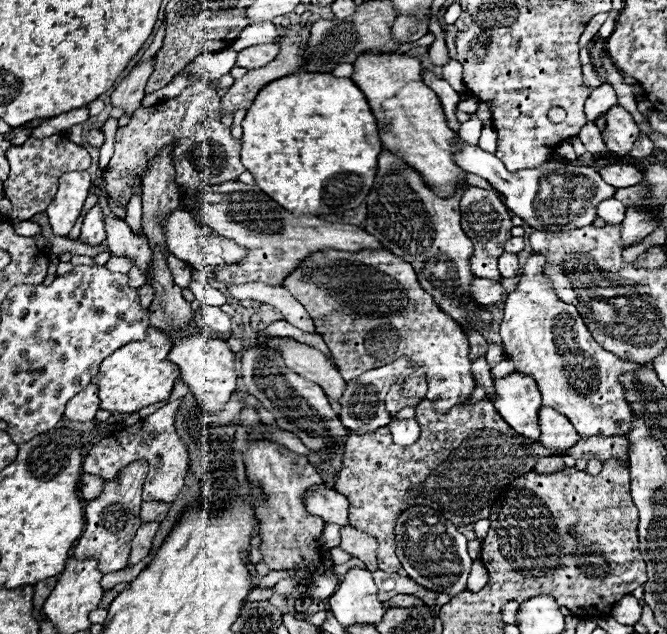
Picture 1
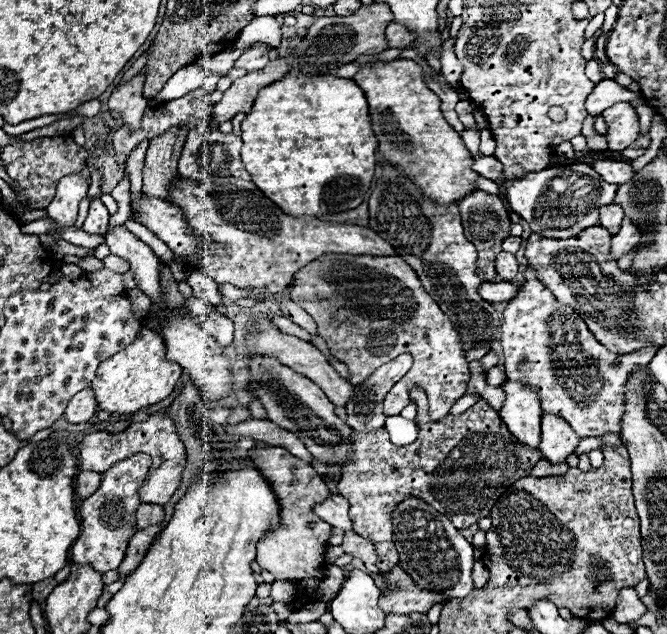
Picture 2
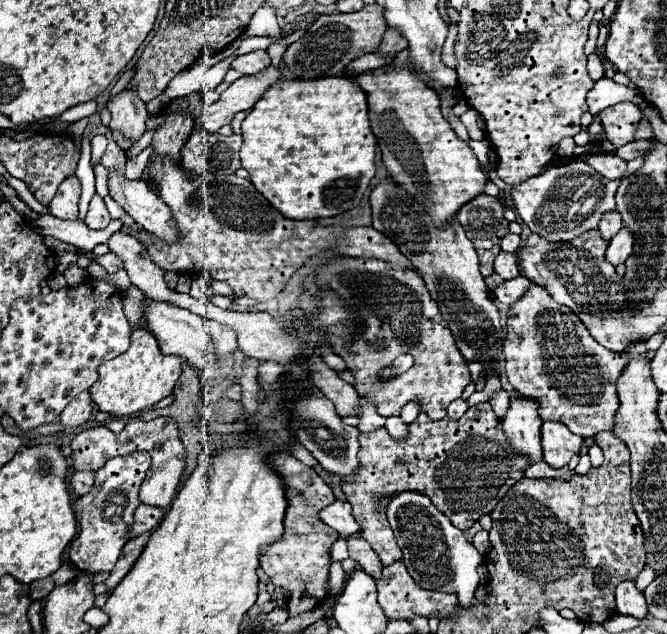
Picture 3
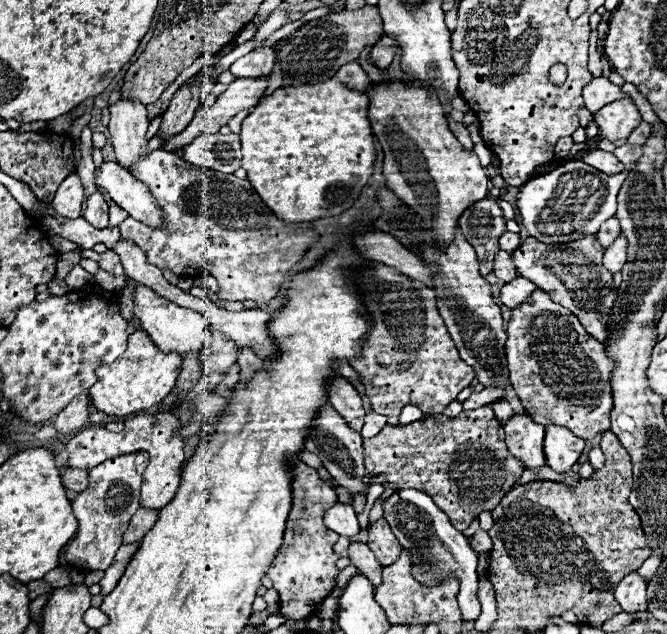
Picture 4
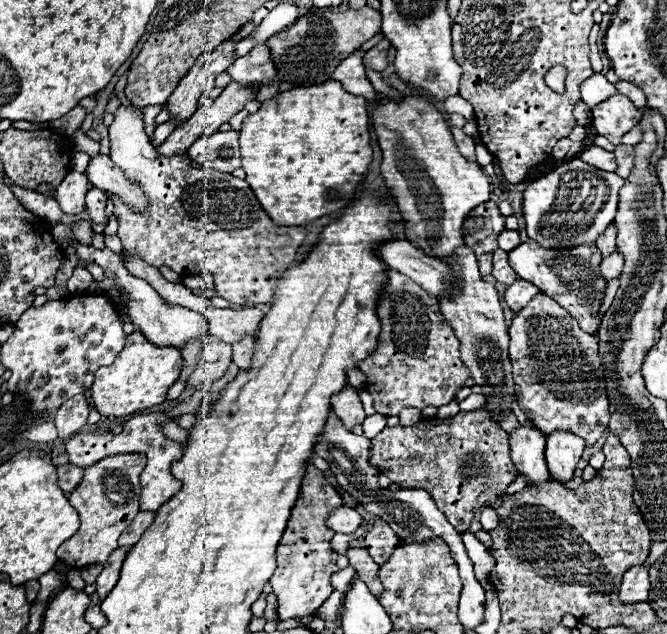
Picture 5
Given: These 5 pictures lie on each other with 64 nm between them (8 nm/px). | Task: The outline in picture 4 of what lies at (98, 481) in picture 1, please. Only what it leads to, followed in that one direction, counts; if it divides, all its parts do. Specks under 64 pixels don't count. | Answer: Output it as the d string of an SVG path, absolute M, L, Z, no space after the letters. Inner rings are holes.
M66 468L62 474L62 482L64 482L66 490L80 494L82 490L88 488L88 472L80 470L80 468Z

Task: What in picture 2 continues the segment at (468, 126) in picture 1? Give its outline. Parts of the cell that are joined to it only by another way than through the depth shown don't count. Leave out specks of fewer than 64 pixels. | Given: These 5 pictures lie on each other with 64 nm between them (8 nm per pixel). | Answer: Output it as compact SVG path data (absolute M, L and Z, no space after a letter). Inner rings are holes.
M478 126L466 128L466 130L462 132L462 140L464 140L464 144L466 144L466 148L468 148L470 152L480 152L480 150L478 150L478 144L480 144L480 128L478 128Z

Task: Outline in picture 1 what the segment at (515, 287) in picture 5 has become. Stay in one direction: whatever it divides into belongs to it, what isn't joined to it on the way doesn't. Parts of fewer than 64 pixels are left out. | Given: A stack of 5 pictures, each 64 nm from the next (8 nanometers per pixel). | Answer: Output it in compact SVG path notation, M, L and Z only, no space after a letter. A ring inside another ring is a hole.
M480 276L472 278L468 294L480 306L488 306L488 304L494 304L494 302L506 298L506 290L500 282L494 282L490 278L480 278Z

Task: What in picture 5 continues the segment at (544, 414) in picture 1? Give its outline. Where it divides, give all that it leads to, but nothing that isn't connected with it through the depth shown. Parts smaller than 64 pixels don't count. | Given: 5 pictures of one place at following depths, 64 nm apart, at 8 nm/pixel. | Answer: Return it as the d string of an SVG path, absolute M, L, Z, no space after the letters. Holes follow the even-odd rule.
M554 430L546 436L546 462L556 482L564 484L574 476L576 464L584 448L586 444L582 438L564 430Z

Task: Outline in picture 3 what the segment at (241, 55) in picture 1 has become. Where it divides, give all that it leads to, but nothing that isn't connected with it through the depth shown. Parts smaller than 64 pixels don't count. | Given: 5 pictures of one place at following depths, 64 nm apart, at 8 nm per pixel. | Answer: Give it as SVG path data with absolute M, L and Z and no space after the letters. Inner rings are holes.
M254 50L250 54L244 54L244 56L238 56L234 62L232 62L232 68L242 72L242 74L256 74L260 70L264 70L266 66L270 66L270 58L266 54L266 50Z

